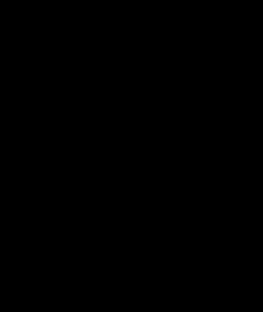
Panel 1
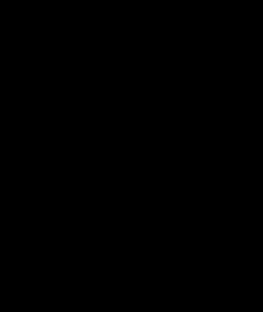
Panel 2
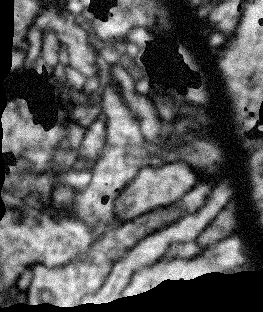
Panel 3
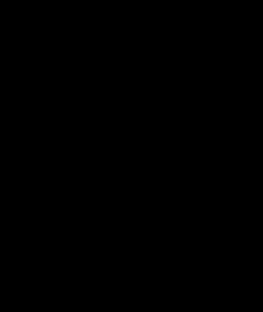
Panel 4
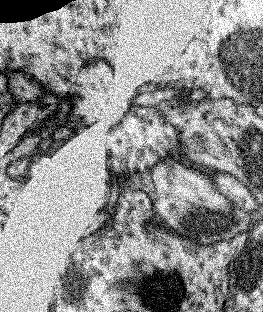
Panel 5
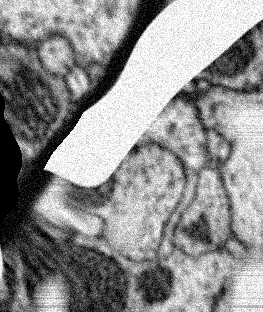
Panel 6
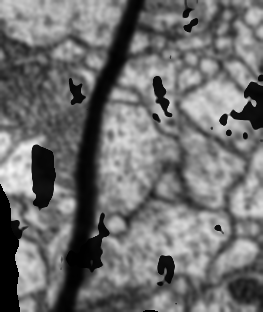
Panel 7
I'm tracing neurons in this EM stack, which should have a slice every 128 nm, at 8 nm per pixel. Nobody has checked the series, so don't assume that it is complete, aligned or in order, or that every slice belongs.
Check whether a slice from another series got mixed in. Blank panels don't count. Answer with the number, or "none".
3

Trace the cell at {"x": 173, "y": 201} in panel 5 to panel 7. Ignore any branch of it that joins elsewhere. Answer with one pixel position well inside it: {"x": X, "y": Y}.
{"x": 215, "y": 167}

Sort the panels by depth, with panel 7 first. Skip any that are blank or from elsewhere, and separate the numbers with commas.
7, 6, 5

